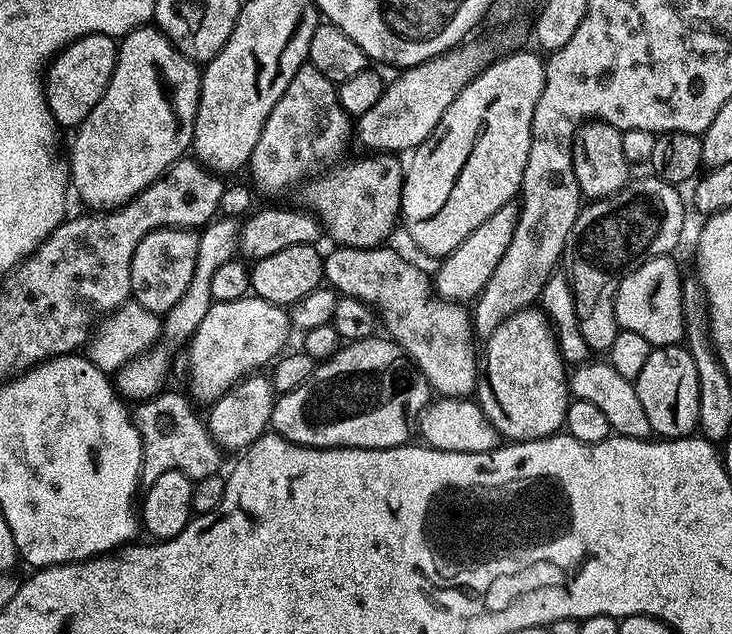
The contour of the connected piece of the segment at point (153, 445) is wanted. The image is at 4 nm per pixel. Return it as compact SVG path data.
M161 391L152 397L137 403L134 408L136 429L144 443L144 471L148 478L161 476L175 468L181 469L192 479L201 480L217 475L220 469L222 449L208 433L207 423L195 412L193 401L187 395L179 396L176 392Z

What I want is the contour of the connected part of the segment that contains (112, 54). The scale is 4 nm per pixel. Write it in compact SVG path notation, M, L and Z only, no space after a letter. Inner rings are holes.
M91 32L73 44L68 44L52 57L42 83L44 101L57 125L64 127L65 124L69 130L75 129L87 118L90 110L98 106L98 98L106 94L106 86L114 74L117 47L117 41L113 37L102 32Z

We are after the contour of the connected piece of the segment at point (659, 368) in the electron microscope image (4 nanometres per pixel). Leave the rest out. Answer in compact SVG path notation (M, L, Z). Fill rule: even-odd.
M671 344L665 348L653 348L642 374L634 382L636 393L650 418L653 433L660 438L683 438L697 431L698 418L698 369L687 347Z

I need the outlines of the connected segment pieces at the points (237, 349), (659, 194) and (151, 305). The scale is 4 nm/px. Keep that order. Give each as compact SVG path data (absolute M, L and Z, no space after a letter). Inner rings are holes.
M255 294L234 298L234 302L213 302L186 348L189 372L187 391L191 399L196 402L217 400L219 396L230 391L237 380L243 380L244 377L263 369L260 368L263 364L271 365L281 355L280 347L287 342L288 332L290 333L290 325L287 311L281 305L266 302Z
M647 174L641 180L633 179L627 186L620 192L615 192L612 196L607 196L601 200L594 200L585 203L581 207L578 218L574 222L574 226L568 232L568 247L565 248L562 257L563 263L568 263L568 269L566 269L566 275L568 277L568 285L572 288L574 294L574 306L576 307L576 313L578 314L578 330L582 330L582 338L586 338L586 346L593 353L604 354L607 353L610 346L614 346L614 338L622 331L620 323L616 321L616 291L618 286L622 282L622 278L626 278L626 274L630 274L638 266L642 266L642 262L646 262L650 258L658 258L659 256L666 256L675 253L677 250L676 243L680 240L680 235L684 232L684 204L686 208L686 200L679 196L677 185L667 184L664 180L661 180L659 176L655 174Z
M159 228L142 242L138 242L138 250L134 250L134 258L130 262L131 299L146 310L157 314L166 314L186 294L186 286L194 278L194 262L198 258L199 235L190 228Z

